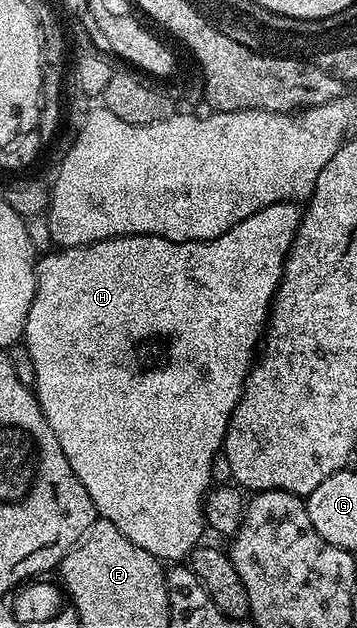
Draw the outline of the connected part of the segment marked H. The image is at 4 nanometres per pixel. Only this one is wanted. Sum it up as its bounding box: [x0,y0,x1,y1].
[23,202,302,560]

